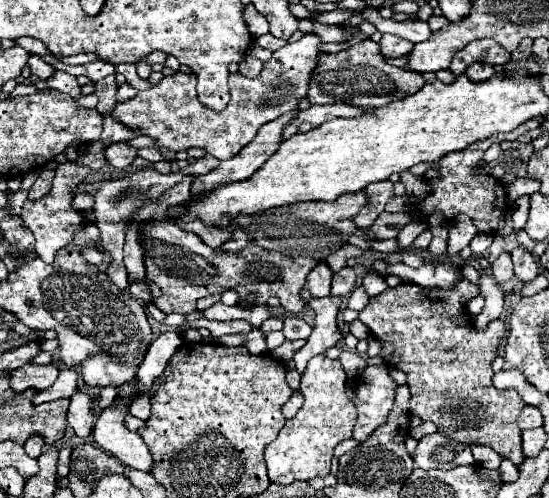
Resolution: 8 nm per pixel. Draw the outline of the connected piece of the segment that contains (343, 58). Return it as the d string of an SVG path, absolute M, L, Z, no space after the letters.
M364 40L348 50L336 54L322 54L322 60L318 60L318 72L314 72L314 80L310 80L308 100L312 104L346 102L358 108L372 110L378 106L386 106L392 100L418 92L422 84L424 78L420 72L412 72L388 64L386 58L380 54L380 46L372 40Z

